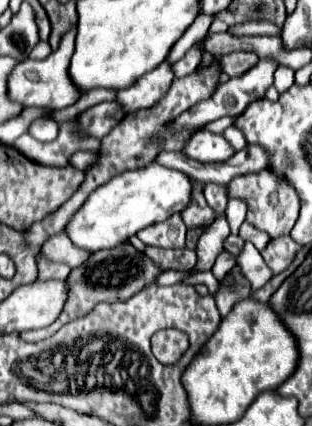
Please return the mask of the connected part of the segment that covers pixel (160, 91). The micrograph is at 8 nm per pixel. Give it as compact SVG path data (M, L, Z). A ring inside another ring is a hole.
M163 62L153 72L147 72L145 76L141 76L131 88L119 90L115 102L123 108L125 114L131 114L131 112L143 110L143 108L151 108L167 94L171 82L173 82L171 66L167 62Z

